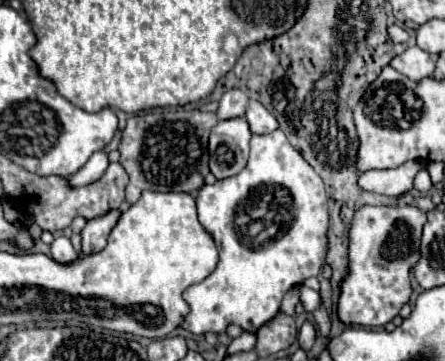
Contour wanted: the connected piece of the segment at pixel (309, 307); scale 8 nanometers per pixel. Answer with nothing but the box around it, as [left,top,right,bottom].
[300,286,320,313]

